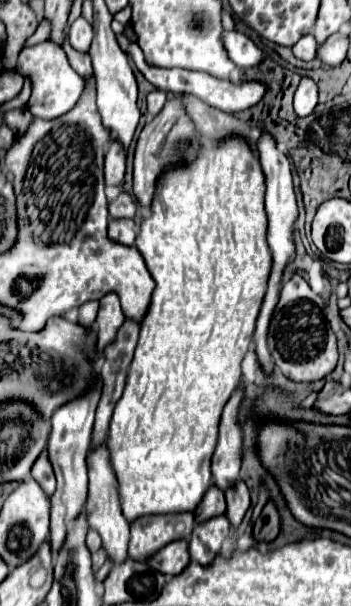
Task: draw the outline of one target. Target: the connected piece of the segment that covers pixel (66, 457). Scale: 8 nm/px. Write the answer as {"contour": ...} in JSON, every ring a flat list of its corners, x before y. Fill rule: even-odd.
{"contour":[[94,389,90,397,72,401,70,405,64,405,64,409,58,409,52,417,52,431,48,439,48,453,50,463,54,467,56,475,56,491,50,497,50,547,52,551,60,551,68,539,70,525,78,519,86,505,86,493,88,493,88,469,86,469,86,455,92,439,92,425,94,425,94,413,98,405,100,393]]}

